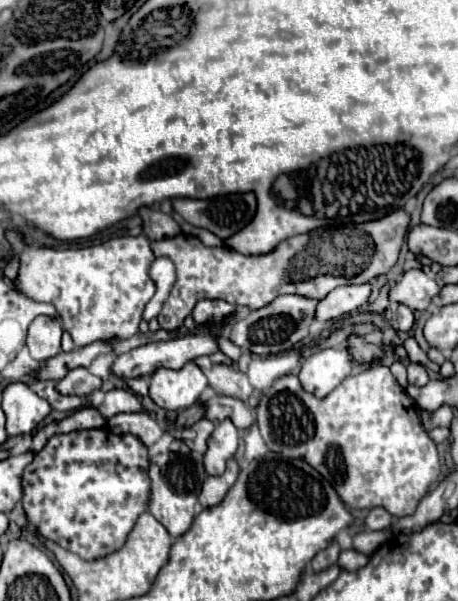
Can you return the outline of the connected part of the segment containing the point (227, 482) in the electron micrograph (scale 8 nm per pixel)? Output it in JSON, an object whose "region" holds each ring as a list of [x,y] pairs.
{"region":[[[229,459],[227,471],[225,471],[223,475],[219,475],[219,477],[207,477],[207,479],[205,479],[203,491],[201,491],[201,495],[199,495],[199,503],[201,503],[203,507],[213,507],[213,505],[217,505],[217,503],[225,497],[225,493],[229,491],[229,487],[235,483],[237,475],[239,475],[239,465],[237,465],[235,459]]]}

